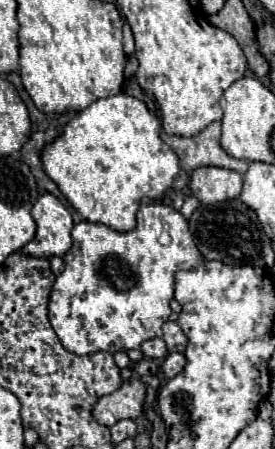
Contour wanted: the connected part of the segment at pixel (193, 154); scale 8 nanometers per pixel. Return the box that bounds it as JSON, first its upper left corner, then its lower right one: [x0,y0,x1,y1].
[160,121,250,177]

